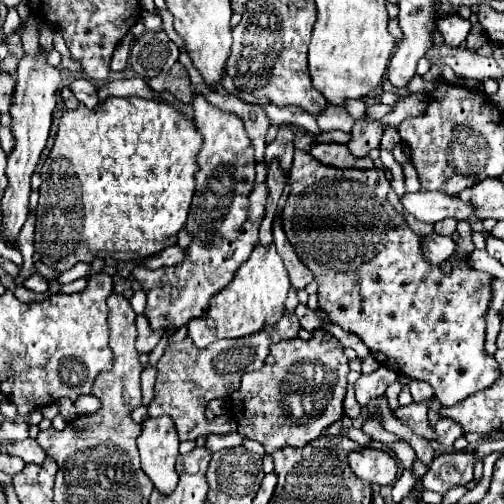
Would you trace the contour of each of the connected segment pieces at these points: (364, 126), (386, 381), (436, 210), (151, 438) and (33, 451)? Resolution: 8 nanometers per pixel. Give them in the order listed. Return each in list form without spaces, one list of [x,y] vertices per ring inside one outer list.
[[[362,119],[356,121],[352,127],[352,139],[348,143],[348,149],[354,157],[368,155],[370,149],[380,147],[380,139],[384,133],[384,123],[378,119]]]
[[[378,367],[374,373],[370,375],[360,375],[360,379],[354,383],[356,389],[356,399],[358,403],[364,407],[372,397],[378,397],[386,391],[388,385],[392,385],[396,381],[396,373],[388,371],[386,367]]]
[[[418,191],[418,193],[406,193],[402,197],[402,205],[408,213],[412,213],[416,219],[424,223],[436,223],[446,217],[452,219],[472,219],[476,205],[458,195],[444,195],[440,191]]]
[[[170,415],[148,417],[142,423],[142,433],[138,437],[140,463],[154,487],[166,495],[172,493],[178,483],[178,473],[174,469],[178,443],[178,433]]]
[[[34,439],[8,443],[8,455],[16,455],[16,457],[24,459],[26,463],[38,463],[38,465],[46,459],[44,449],[42,449]]]

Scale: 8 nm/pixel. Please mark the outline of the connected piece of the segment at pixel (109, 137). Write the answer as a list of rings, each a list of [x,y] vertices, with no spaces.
[[[108,97],[96,109],[88,109],[86,105],[80,103],[76,109],[66,111],[60,117],[54,145],[52,145],[46,161],[40,167],[42,185],[40,185],[40,201],[38,201],[36,231],[34,231],[36,257],[40,257],[40,261],[44,265],[48,265],[48,267],[54,267],[58,271],[68,271],[80,261],[92,263],[102,253],[107,253],[116,261],[126,262],[150,257],[154,253],[160,253],[162,249],[174,245],[176,243],[176,233],[182,229],[184,219],[188,217],[190,201],[192,201],[192,195],[194,195],[196,171],[198,171],[196,155],[198,155],[200,147],[202,147],[202,135],[200,135],[196,123],[194,123],[194,119],[180,113],[180,111],[176,111],[170,103],[164,103],[164,101],[148,101],[148,99],[142,99],[142,97]]]

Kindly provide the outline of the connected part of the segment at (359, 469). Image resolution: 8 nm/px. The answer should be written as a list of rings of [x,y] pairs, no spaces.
[[[374,447],[352,451],[352,455],[348,455],[348,463],[356,477],[378,485],[394,483],[398,473],[396,459],[388,451],[374,449]]]

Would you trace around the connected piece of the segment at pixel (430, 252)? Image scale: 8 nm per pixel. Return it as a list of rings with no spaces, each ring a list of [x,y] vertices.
[[[434,233],[424,241],[424,257],[428,257],[432,263],[442,263],[454,251],[456,251],[456,243],[452,241],[452,237],[442,237]]]

